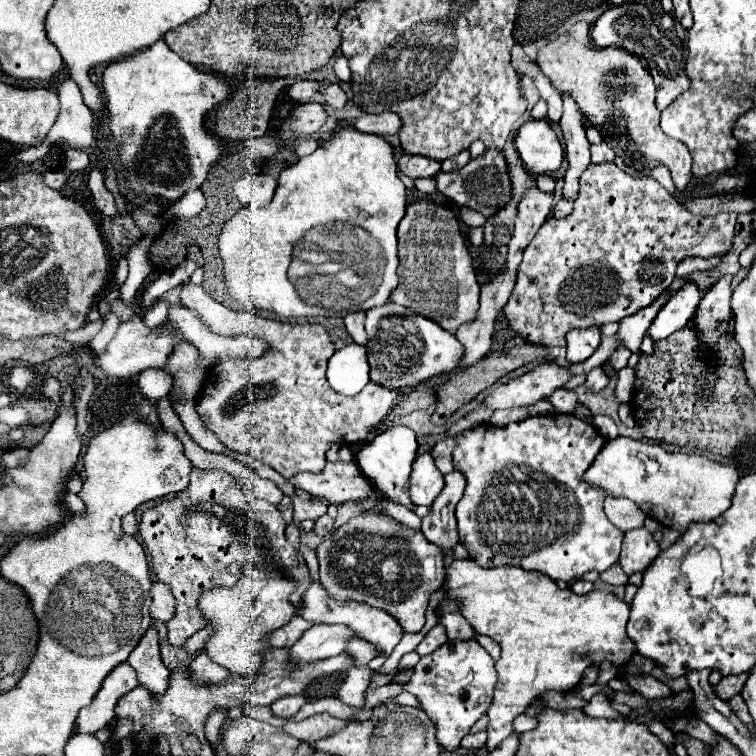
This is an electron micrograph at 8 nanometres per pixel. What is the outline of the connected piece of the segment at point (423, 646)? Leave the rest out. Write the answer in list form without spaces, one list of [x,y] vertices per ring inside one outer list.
[[[438,623],[436,627],[432,627],[432,629],[426,633],[426,637],[422,639],[422,643],[418,645],[416,651],[424,657],[424,655],[430,655],[432,651],[436,651],[438,647],[442,647],[444,643],[448,643],[448,637],[446,637],[444,627]]]

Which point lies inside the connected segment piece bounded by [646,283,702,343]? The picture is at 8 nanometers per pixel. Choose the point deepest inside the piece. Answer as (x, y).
(677, 311)

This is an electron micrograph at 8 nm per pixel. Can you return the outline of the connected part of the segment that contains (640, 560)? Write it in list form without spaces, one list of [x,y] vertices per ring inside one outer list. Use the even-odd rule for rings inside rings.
[[[644,527],[632,529],[624,533],[624,545],[620,553],[620,567],[626,575],[632,575],[636,571],[644,571],[660,553],[658,543],[654,541],[652,533]]]

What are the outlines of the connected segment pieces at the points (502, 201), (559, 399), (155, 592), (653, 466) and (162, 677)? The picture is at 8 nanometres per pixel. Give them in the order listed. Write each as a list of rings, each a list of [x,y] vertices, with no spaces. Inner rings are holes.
[[[488,147],[480,157],[470,159],[470,163],[460,171],[438,173],[436,187],[442,195],[450,197],[456,205],[474,209],[474,211],[482,213],[484,217],[492,217],[512,199],[512,181],[510,181],[510,173],[508,173],[508,163],[504,159],[504,153],[494,147]]]
[[[556,389],[550,397],[546,397],[552,405],[554,405],[554,409],[556,409],[556,413],[572,413],[574,411],[574,407],[578,405],[578,399],[576,399],[576,393],[572,391],[572,389]]]
[[[154,581],[152,583],[152,599],[154,601],[152,601],[152,607],[150,607],[150,615],[156,621],[162,621],[162,623],[172,619],[172,615],[174,615],[174,597],[172,597],[170,587],[160,583],[160,581]]]
[[[616,437],[604,443],[604,449],[584,473],[584,481],[600,485],[608,497],[632,499],[662,527],[684,533],[690,523],[712,521],[730,507],[738,471],[730,465],[712,461],[706,455],[670,453],[660,445]]]
[[[150,627],[140,643],[134,647],[134,651],[128,657],[128,663],[134,667],[138,685],[144,687],[146,691],[152,693],[152,697],[160,699],[164,691],[168,689],[168,679],[170,671],[164,667],[160,659],[160,649],[158,649],[158,633],[154,627]]]

